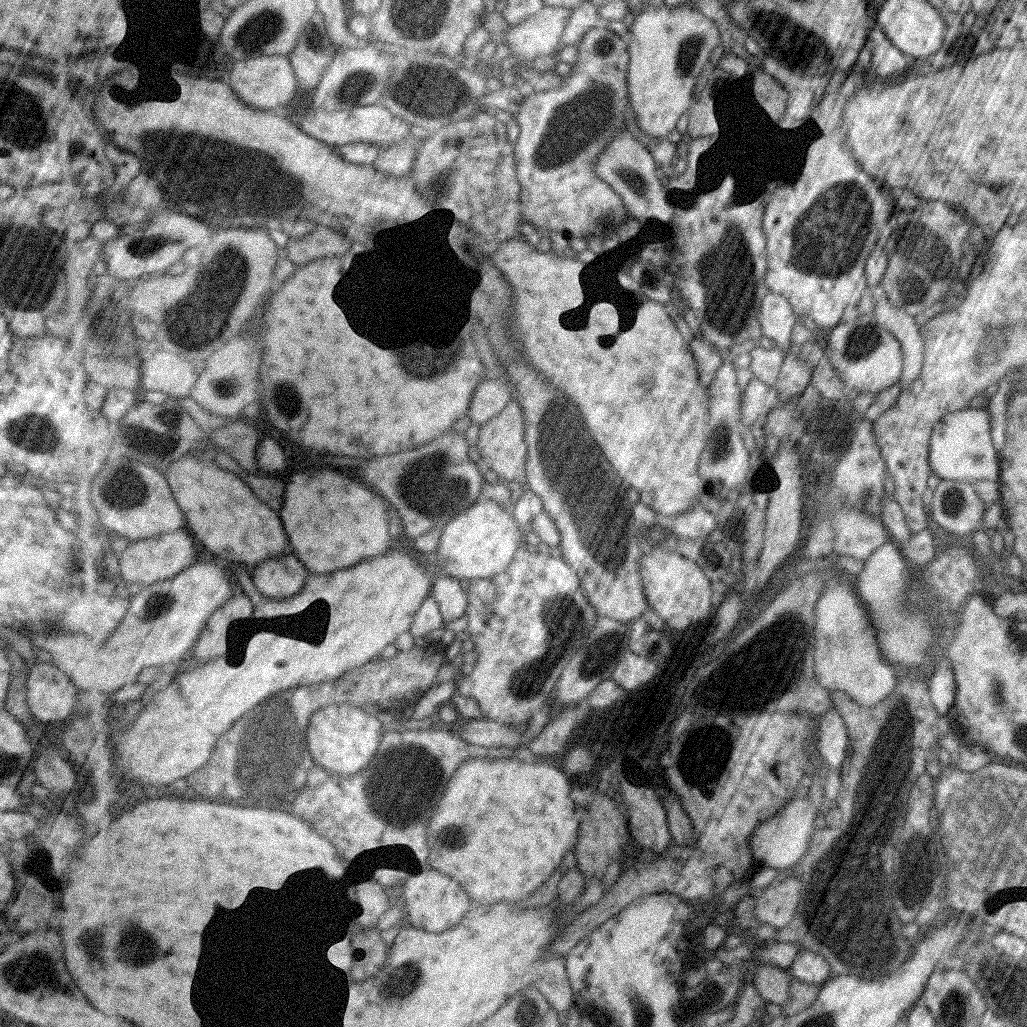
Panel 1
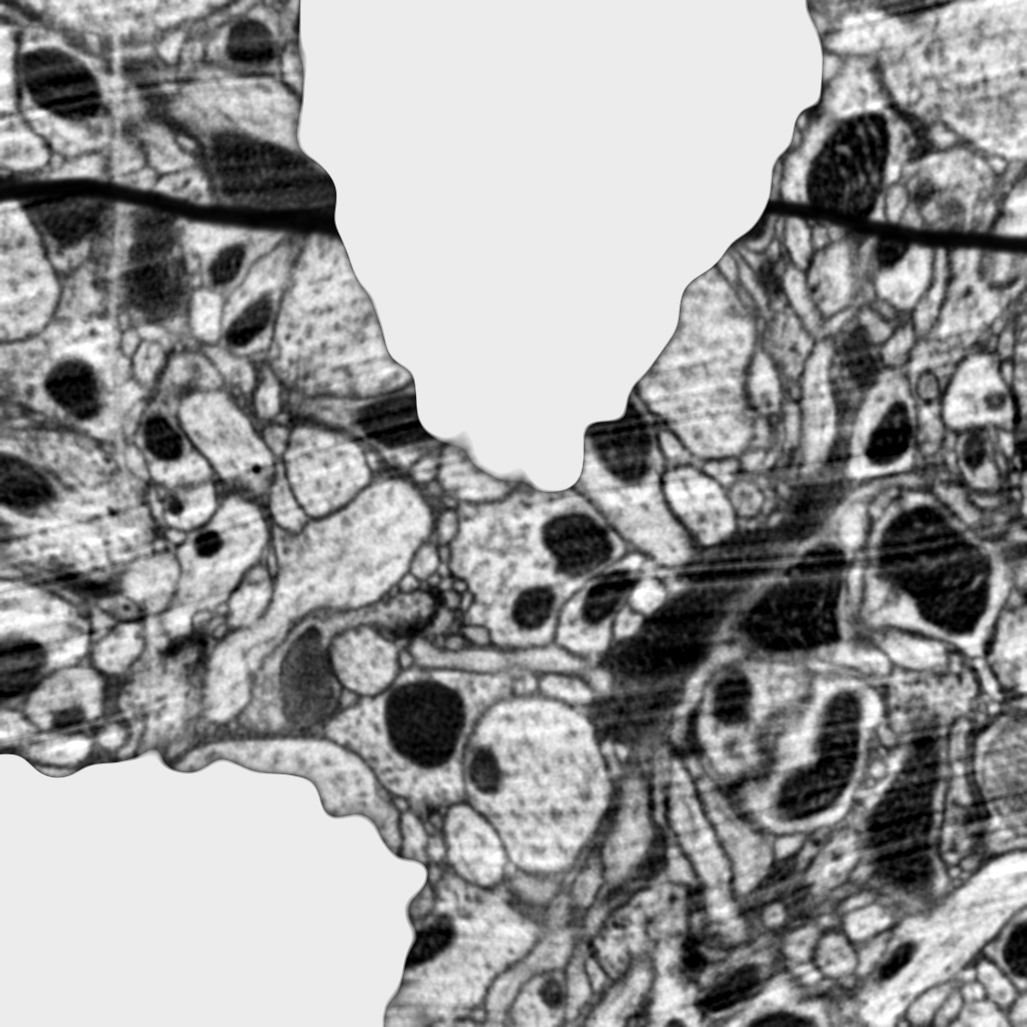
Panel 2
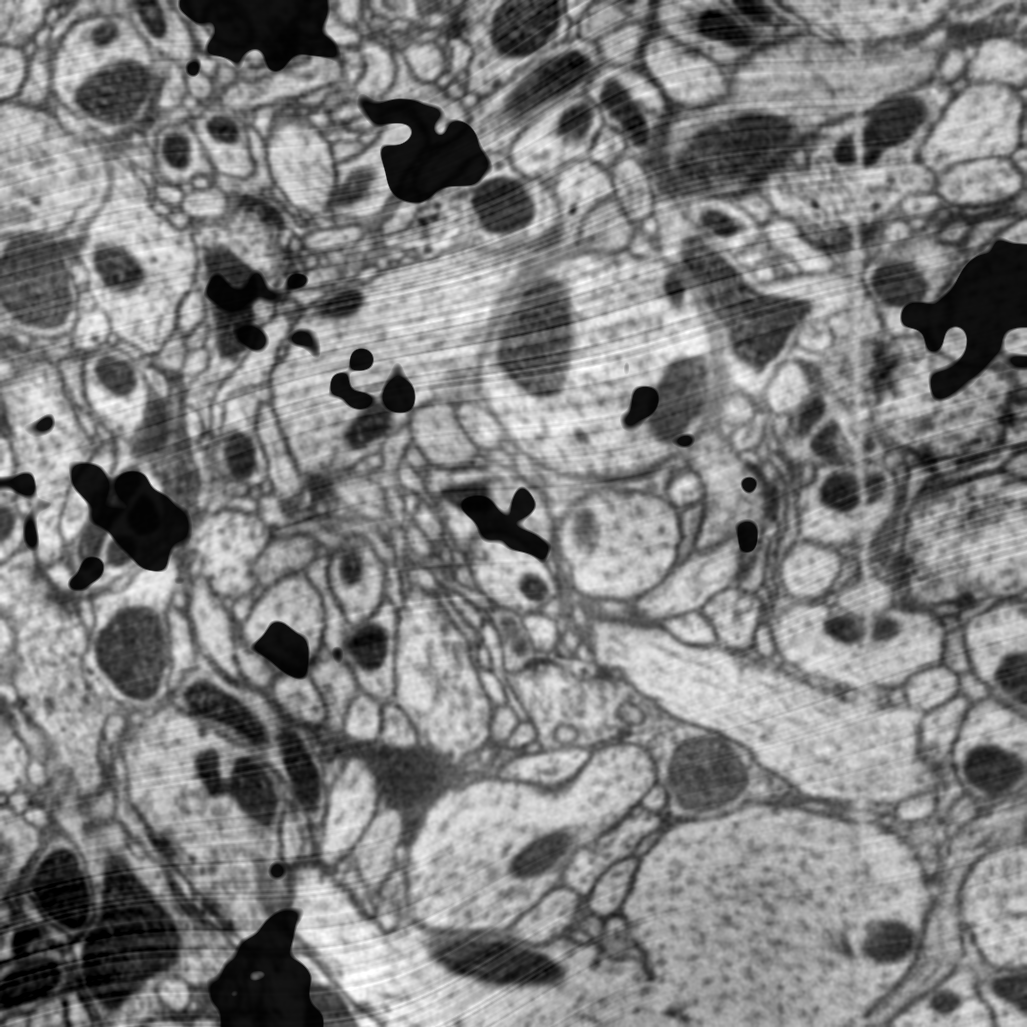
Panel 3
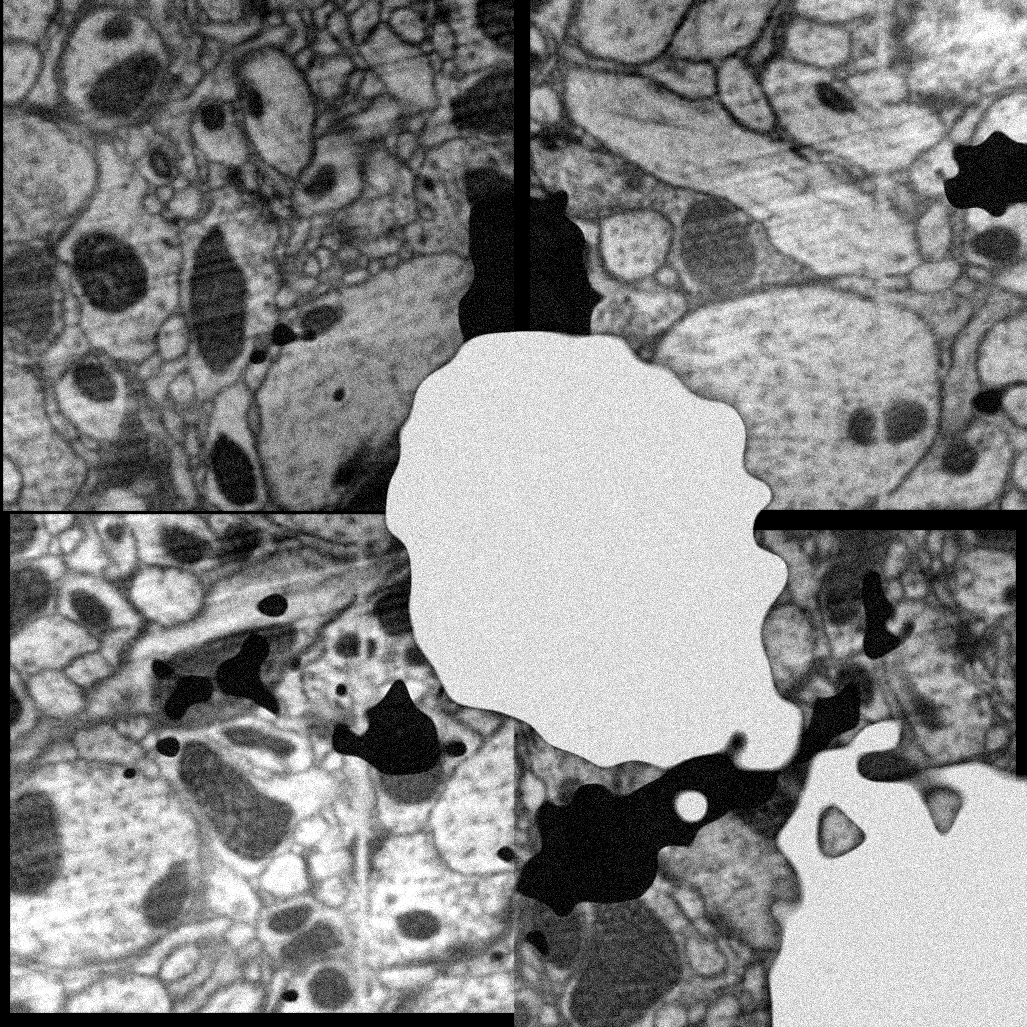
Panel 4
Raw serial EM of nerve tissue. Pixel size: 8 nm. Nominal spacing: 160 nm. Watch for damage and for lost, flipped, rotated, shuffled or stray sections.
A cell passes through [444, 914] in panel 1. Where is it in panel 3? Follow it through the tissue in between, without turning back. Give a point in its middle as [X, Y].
[551, 917]

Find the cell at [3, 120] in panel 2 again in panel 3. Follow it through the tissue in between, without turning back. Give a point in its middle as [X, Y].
[984, 182]

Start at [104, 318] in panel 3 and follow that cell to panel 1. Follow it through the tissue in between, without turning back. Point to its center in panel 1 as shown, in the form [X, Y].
[903, 327]

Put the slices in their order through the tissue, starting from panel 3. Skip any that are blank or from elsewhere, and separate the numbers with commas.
3, 4, 1, 2

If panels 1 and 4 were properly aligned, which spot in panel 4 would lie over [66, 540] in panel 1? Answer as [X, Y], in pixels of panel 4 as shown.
[902, 17]

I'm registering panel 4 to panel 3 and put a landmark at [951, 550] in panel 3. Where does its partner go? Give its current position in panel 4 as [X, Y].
[969, 40]

